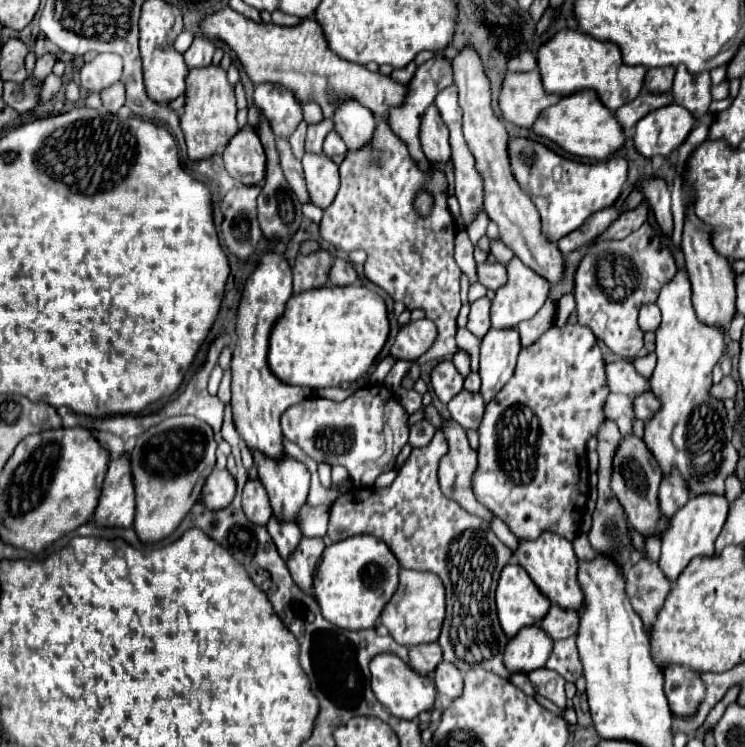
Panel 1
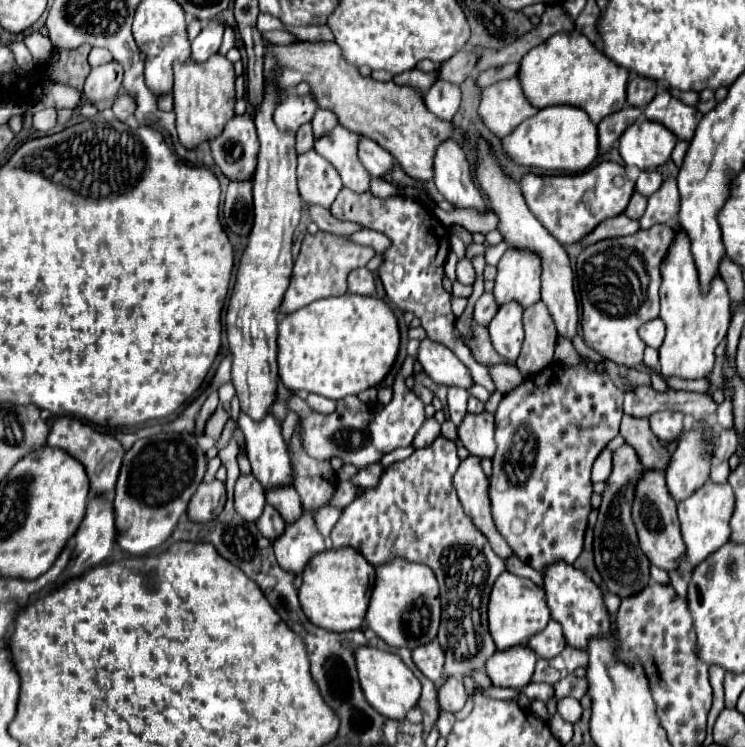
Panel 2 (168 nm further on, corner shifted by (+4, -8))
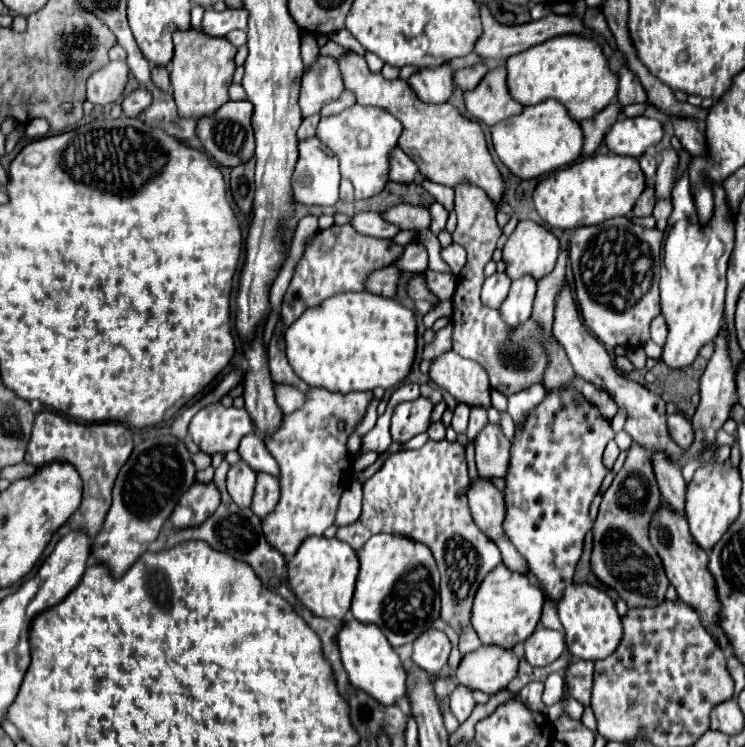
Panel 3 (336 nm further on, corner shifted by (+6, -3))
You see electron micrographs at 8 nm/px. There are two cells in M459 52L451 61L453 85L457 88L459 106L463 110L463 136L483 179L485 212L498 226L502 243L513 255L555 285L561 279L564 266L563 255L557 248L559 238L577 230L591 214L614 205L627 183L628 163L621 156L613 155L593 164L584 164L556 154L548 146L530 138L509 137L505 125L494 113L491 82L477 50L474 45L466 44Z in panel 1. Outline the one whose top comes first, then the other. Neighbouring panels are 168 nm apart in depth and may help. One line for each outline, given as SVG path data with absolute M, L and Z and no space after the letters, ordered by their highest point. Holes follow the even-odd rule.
M466 44L459 52L451 61L453 85L457 88L459 106L463 110L463 136L483 179L485 212L490 221L498 226L502 243L510 248L513 255L520 258L536 274L546 278L548 283L555 285L563 274L563 255L558 251L557 243L547 241L541 234L538 210L511 173L507 159L508 132L494 113L491 82L477 50L474 45Z
M516 136L515 138L509 137L507 159L509 159L515 182L526 195L530 196L532 203L538 210L541 234L551 243L558 243L559 238L570 234L573 230L577 230L591 214L613 206L617 198L620 197L622 187L627 183L628 163L624 158L617 155L596 161L593 164L584 164L584 162L570 160L570 158L556 154L554 150L550 150L548 146L540 142Z

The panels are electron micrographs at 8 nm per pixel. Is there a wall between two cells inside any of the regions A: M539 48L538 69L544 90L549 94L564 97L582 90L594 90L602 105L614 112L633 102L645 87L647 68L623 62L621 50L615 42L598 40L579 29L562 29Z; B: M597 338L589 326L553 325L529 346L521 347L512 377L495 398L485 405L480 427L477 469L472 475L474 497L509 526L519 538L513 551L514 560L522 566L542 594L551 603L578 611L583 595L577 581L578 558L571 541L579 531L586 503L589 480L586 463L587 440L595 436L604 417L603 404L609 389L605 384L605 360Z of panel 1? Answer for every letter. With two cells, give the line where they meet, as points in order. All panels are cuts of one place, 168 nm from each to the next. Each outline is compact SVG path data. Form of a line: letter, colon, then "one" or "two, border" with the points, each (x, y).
A: one
B: two, border (519, 539), (521, 537), (534, 538), (543, 530), (552, 530), (570, 541)

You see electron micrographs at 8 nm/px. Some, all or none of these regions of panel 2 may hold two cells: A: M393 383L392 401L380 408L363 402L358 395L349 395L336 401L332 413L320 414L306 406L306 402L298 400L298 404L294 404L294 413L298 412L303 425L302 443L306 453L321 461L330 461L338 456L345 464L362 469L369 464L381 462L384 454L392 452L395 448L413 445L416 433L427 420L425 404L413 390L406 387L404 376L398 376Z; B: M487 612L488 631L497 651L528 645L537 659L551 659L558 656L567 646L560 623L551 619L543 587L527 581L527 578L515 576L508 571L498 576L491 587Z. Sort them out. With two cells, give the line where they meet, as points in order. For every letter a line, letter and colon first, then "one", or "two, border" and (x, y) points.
A: one
B: two, border (551, 619), (543, 629), (527, 640), (527, 644)

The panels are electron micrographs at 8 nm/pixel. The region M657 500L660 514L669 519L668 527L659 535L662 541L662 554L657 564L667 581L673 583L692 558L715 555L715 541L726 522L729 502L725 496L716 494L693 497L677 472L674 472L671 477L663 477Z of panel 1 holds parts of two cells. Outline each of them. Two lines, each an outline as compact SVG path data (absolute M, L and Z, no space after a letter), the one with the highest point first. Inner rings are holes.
M674 472L671 477L663 477L658 492L658 507L664 518L672 518L692 497L679 473Z
M703 494L703 497L690 497L686 505L669 518L668 527L659 535L662 541L662 554L657 562L667 581L675 582L692 558L715 555L715 541L726 522L728 511L729 502L725 496Z

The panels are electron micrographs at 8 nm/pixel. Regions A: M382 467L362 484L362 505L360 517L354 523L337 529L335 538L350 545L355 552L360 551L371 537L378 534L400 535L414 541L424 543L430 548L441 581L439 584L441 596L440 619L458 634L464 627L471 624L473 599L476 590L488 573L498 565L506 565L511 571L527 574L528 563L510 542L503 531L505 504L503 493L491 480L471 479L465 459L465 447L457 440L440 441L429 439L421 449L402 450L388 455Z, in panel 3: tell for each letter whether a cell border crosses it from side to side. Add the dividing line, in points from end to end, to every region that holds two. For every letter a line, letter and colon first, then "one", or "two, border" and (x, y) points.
A: two, border (472, 479), (465, 492), (471, 519), (499, 550), (502, 563)

